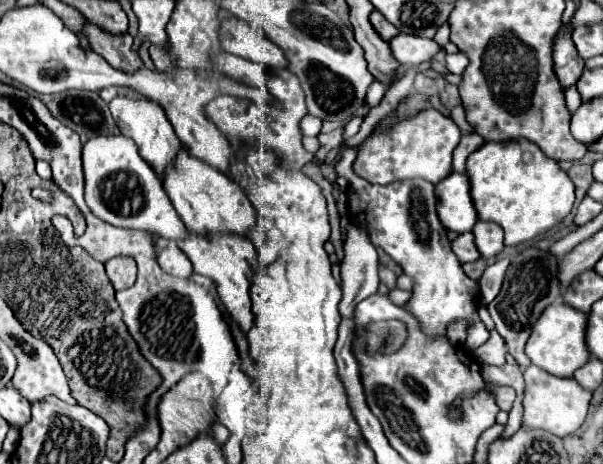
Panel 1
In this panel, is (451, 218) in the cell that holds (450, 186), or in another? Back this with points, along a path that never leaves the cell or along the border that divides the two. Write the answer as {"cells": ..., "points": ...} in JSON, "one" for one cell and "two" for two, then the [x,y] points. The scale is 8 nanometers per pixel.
{"cells":"one","points":[[454,201]]}

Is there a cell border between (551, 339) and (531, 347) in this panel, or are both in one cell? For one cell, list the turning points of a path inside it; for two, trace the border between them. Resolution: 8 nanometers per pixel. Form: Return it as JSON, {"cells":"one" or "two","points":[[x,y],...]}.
{"cells":"one","points":[[541,342]]}

